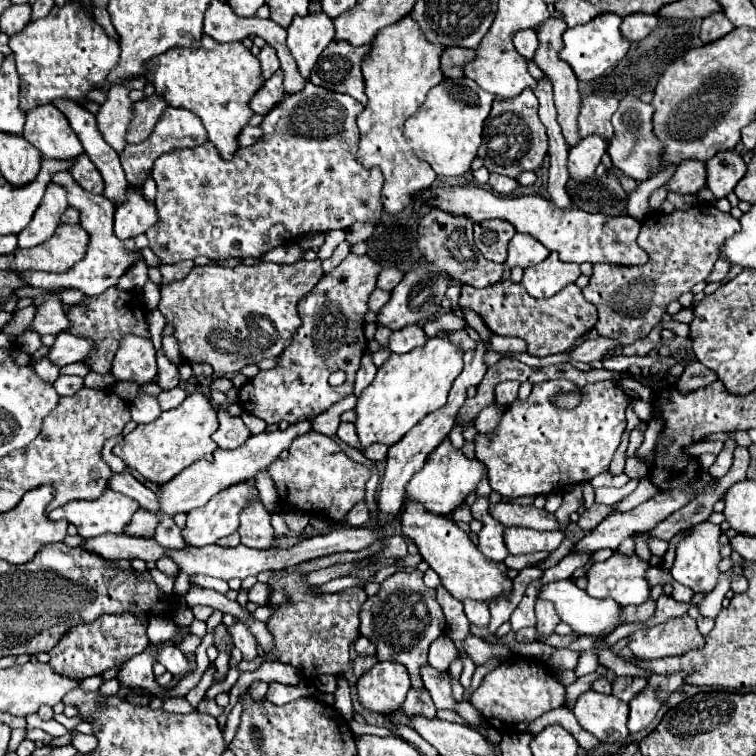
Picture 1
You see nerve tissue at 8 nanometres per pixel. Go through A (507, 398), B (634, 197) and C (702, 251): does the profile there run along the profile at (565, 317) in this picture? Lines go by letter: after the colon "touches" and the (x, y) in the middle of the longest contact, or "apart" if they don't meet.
A: apart
B: apart
C: touches (593, 305)

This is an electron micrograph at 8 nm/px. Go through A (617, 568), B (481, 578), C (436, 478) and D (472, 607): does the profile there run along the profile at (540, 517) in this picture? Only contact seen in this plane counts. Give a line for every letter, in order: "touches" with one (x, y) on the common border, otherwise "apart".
A: apart
B: apart
C: apart
D: apart

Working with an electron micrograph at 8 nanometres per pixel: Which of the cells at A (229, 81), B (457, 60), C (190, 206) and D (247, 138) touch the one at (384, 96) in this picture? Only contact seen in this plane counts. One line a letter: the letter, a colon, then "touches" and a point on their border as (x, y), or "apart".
A: apart
B: touches (441, 66)
C: touches (364, 164)
D: apart

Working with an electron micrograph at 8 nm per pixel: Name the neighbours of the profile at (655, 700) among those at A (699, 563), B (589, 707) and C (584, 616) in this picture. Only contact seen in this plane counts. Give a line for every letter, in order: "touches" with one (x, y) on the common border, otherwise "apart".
A: apart
B: touches (628, 718)
C: apart

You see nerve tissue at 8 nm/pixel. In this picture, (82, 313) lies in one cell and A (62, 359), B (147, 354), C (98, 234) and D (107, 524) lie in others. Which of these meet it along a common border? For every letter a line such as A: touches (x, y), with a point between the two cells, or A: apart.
A: touches (85, 336)
B: touches (121, 340)
C: touches (101, 292)
D: apart

